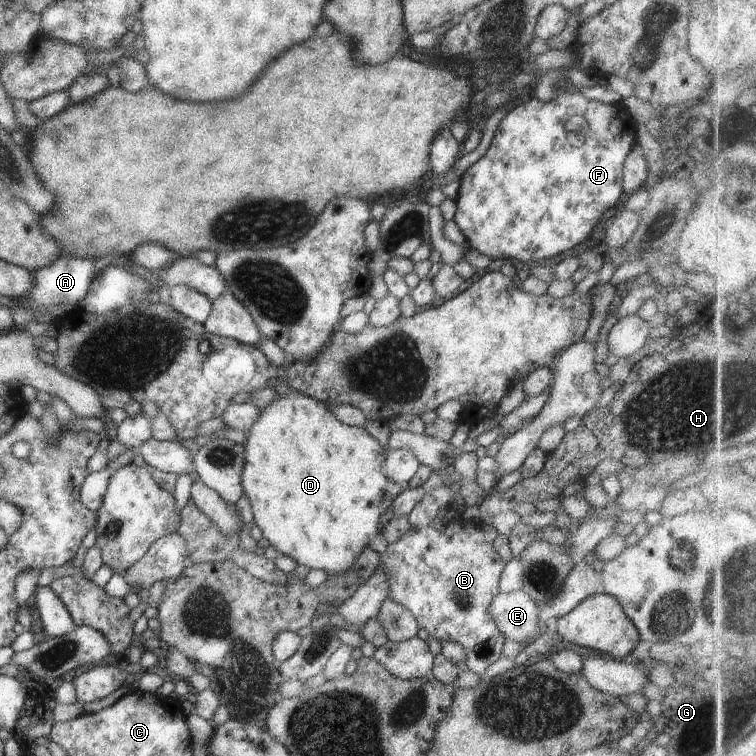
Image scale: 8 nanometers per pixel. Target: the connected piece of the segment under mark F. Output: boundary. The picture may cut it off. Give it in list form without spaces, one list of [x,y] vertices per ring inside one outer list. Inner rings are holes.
[[[577,87],[568,88],[562,94],[555,95],[555,97],[548,101],[543,102],[533,96],[528,102],[519,103],[516,108],[513,108],[504,116],[504,120],[500,122],[492,146],[490,150],[476,162],[472,164],[466,174],[461,176],[460,192],[457,197],[457,208],[454,215],[454,222],[460,228],[460,232],[464,234],[464,238],[468,240],[470,248],[478,250],[482,254],[492,258],[492,260],[520,260],[529,265],[536,265],[539,260],[546,260],[552,258],[566,250],[571,250],[578,246],[583,240],[590,236],[590,232],[594,230],[594,226],[598,224],[598,220],[602,218],[602,214],[606,210],[617,206],[621,200],[623,192],[623,166],[626,156],[632,146],[637,143],[637,122],[635,118],[629,113],[629,110],[623,104],[608,104],[598,102],[597,100],[588,100],[586,96],[582,96],[578,92]]]

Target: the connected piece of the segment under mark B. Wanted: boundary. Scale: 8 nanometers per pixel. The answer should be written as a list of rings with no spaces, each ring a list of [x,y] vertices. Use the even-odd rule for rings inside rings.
[[[474,511],[460,513],[460,520],[452,526],[434,528],[428,525],[413,528],[412,531],[402,534],[394,544],[389,544],[379,556],[380,564],[377,568],[384,570],[388,576],[389,596],[392,600],[410,610],[419,627],[434,638],[439,641],[452,640],[462,646],[467,656],[466,666],[472,672],[482,675],[490,664],[500,658],[506,637],[490,616],[490,604],[501,593],[500,578],[506,562],[500,558],[490,542],[482,540]]]

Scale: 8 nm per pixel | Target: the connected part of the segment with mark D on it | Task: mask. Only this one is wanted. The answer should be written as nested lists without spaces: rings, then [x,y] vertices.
[[[290,390],[287,394],[278,394],[278,398],[274,398],[264,410],[260,408],[258,418],[245,434],[246,442],[243,445],[246,464],[242,468],[242,488],[251,504],[255,525],[260,527],[264,538],[274,546],[278,553],[290,556],[300,566],[306,566],[310,570],[312,568],[324,570],[329,576],[348,572],[354,566],[356,558],[369,546],[370,540],[381,531],[380,516],[390,508],[394,498],[404,489],[403,485],[388,480],[388,476],[384,474],[384,460],[386,460],[387,451],[366,429],[346,425],[336,418],[326,403],[303,392],[298,392],[298,390]]]

